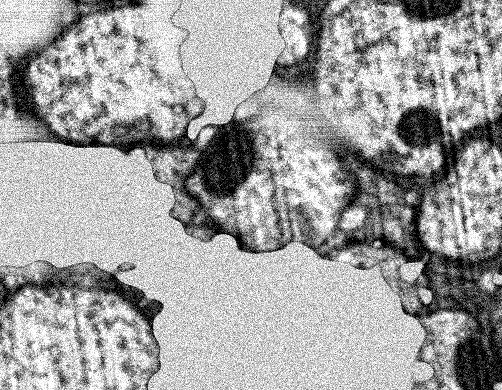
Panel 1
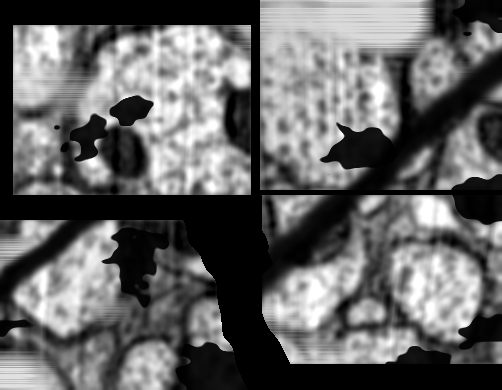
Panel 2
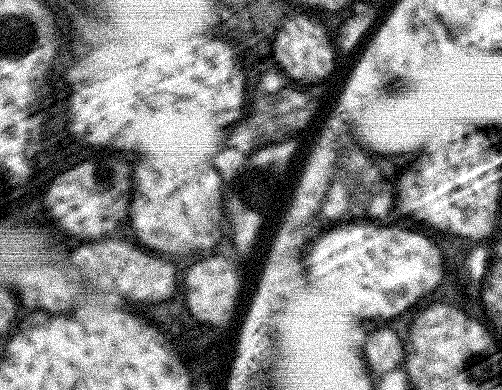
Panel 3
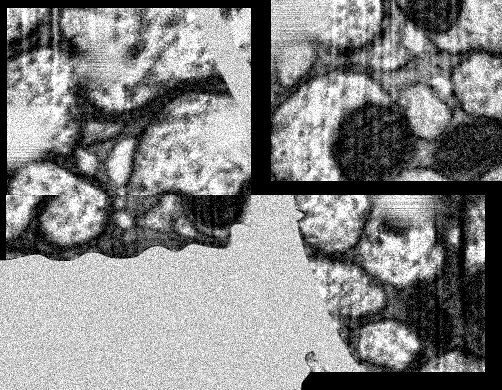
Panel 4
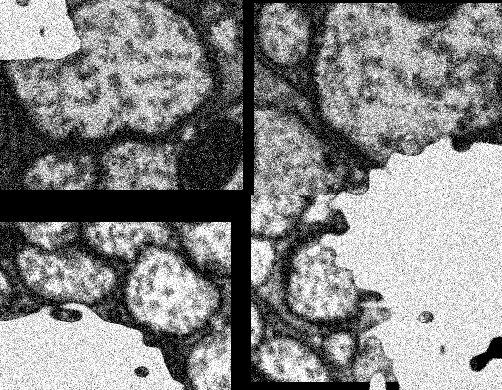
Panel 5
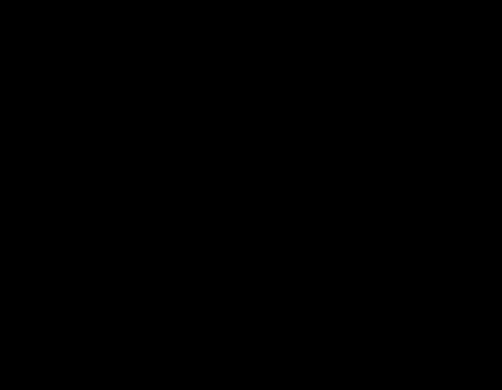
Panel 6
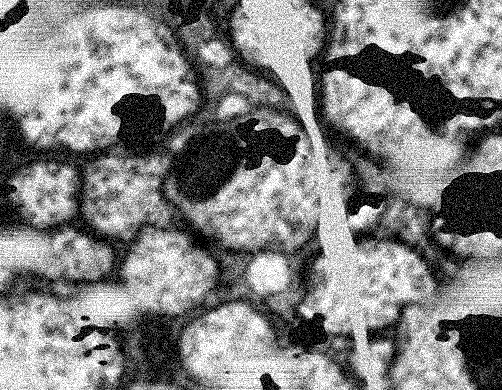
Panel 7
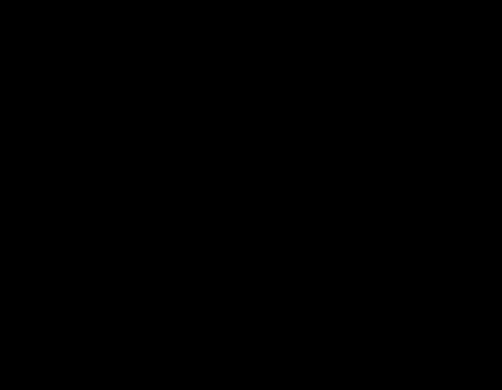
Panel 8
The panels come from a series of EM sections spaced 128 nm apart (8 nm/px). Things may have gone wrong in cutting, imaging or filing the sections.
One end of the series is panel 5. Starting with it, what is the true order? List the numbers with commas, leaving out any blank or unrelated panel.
5, 7, 1, 2, 3, 4

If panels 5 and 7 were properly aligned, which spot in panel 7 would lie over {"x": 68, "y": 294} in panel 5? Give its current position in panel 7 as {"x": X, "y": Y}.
{"x": 61, "y": 273}

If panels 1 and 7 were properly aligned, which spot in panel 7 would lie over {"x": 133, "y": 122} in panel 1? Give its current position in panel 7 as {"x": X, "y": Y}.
{"x": 109, "y": 128}

